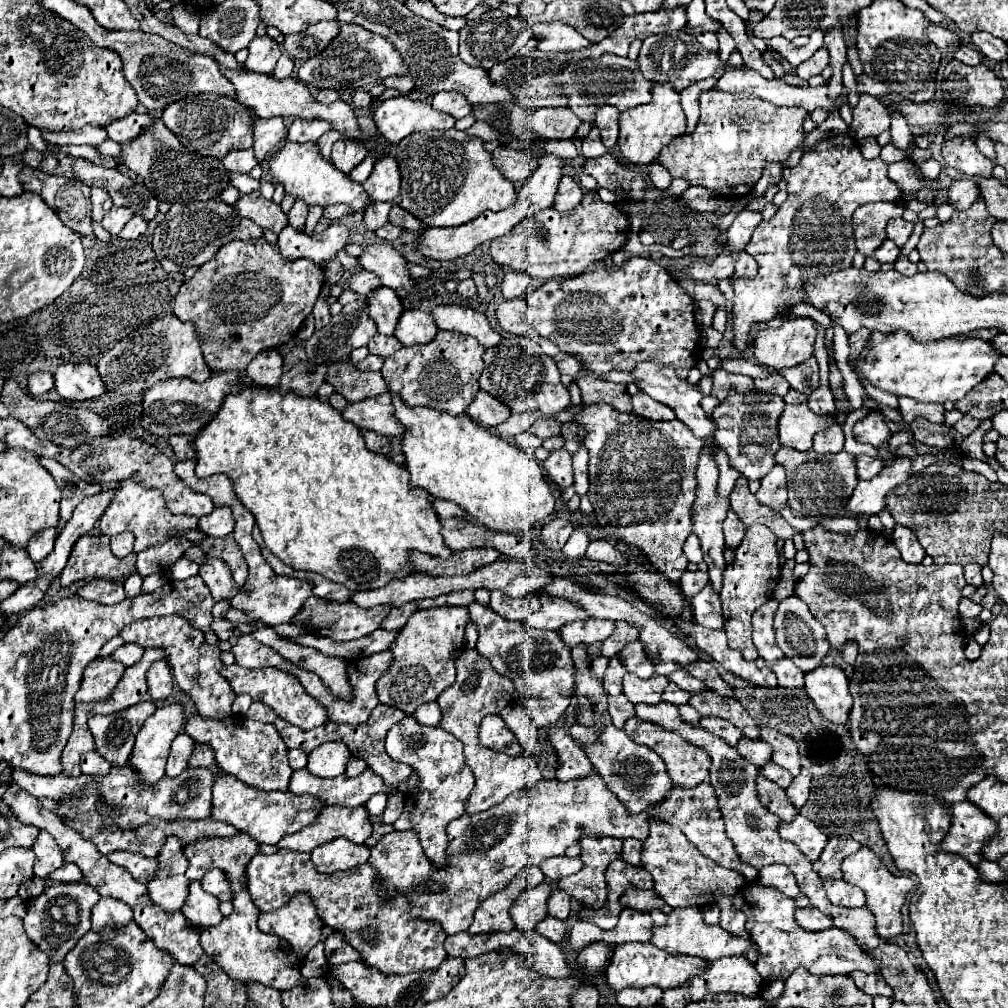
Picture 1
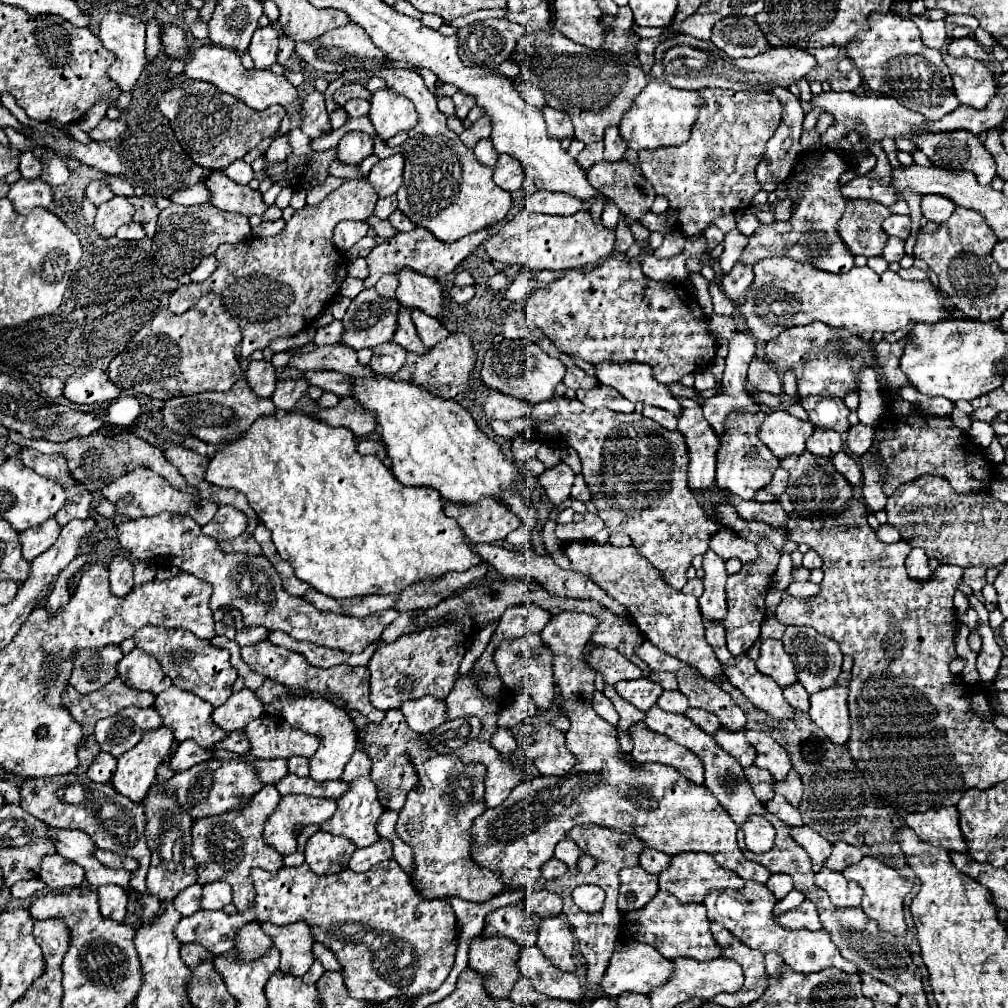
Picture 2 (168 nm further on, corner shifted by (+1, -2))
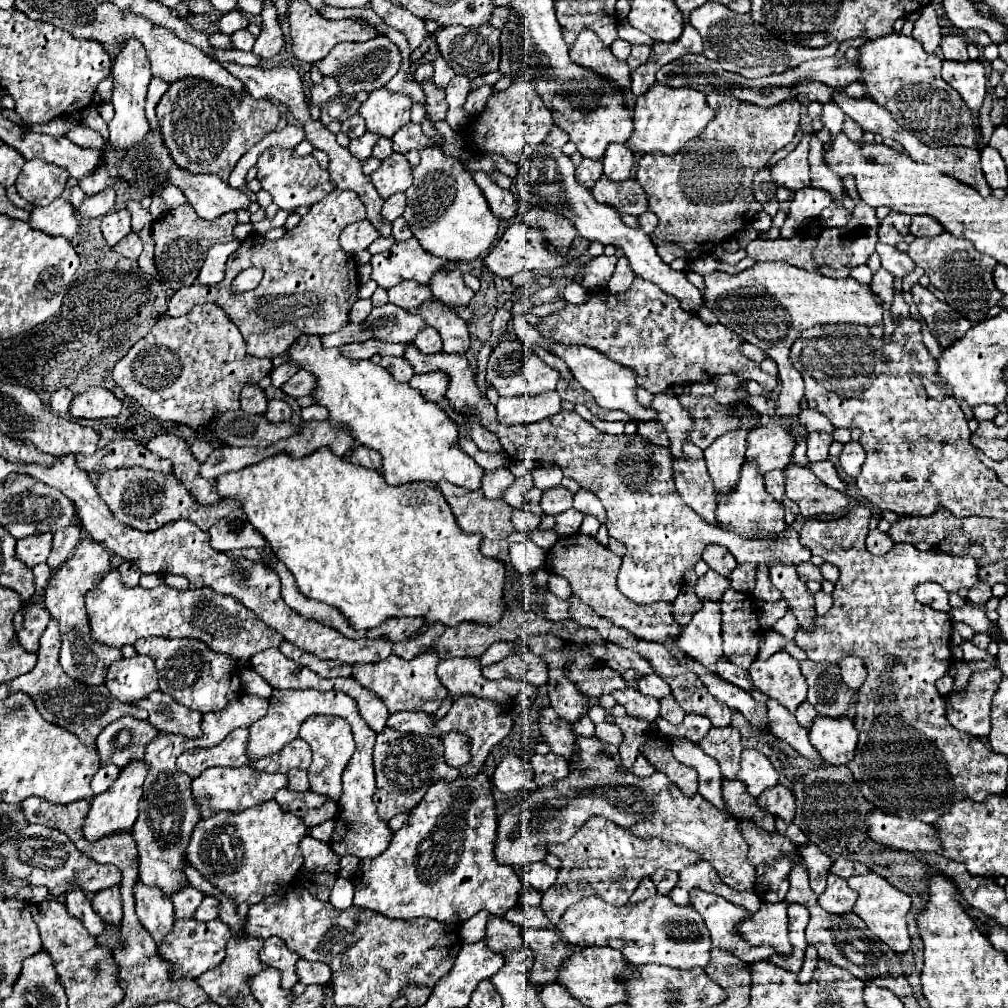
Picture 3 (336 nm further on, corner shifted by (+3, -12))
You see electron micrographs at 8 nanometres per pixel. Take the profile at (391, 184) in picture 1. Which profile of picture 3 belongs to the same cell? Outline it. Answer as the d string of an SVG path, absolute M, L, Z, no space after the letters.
M394 152L392 156L388 156L382 162L382 166L378 170L374 170L370 174L370 180L376 186L382 200L388 200L392 194L406 192L406 188L410 188L410 184L412 184L412 168L410 168L404 154Z

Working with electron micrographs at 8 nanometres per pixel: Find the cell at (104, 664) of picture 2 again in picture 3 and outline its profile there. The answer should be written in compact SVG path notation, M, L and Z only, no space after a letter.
M84 538L80 546L74 550L74 556L58 568L58 572L50 578L46 590L44 590L44 604L48 612L58 618L62 628L62 650L60 650L60 666L64 672L78 682L100 686L104 684L106 670L114 660L122 658L122 652L118 648L110 648L106 644L94 644L90 640L88 632L88 616L84 610L84 596L88 588L94 588L102 576L110 572L110 554L106 548L100 546L100 542L92 538Z

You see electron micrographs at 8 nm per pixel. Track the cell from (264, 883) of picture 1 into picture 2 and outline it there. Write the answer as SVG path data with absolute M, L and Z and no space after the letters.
M380 862L376 868L368 872L340 872L332 876L318 876L314 874L306 864L300 868L280 868L278 872L266 872L266 870L254 870L251 872L251 880L256 888L254 906L236 912L208 912L198 910L196 914L182 918L174 930L176 938L182 944L194 942L210 950L214 956L224 954L232 950L232 938L236 938L240 926L248 922L272 922L276 926L286 926L292 922L306 922L310 926L312 938L320 944L324 944L340 962L344 984L348 988L348 994L356 1000L368 1000L368 1002L384 1002L388 998L396 996L410 996L418 998L426 992L434 992L440 988L440 984L446 980L454 966L456 948L458 948L458 926L452 906L446 900L426 900L412 888L410 878L394 862Z

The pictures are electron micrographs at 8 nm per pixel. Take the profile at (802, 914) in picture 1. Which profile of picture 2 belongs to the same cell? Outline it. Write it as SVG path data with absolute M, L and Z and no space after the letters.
M804 900L798 908L780 914L776 918L776 922L780 922L780 926L784 926L788 930L802 930L802 928L820 930L822 928L818 912L816 912L816 906L810 900Z

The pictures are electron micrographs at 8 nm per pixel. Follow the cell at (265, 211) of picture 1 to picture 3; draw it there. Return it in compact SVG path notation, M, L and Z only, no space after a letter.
M174 166L170 180L184 192L196 214L204 220L216 220L226 212L248 210L250 206L250 198L242 190L230 188L214 174L190 174Z

